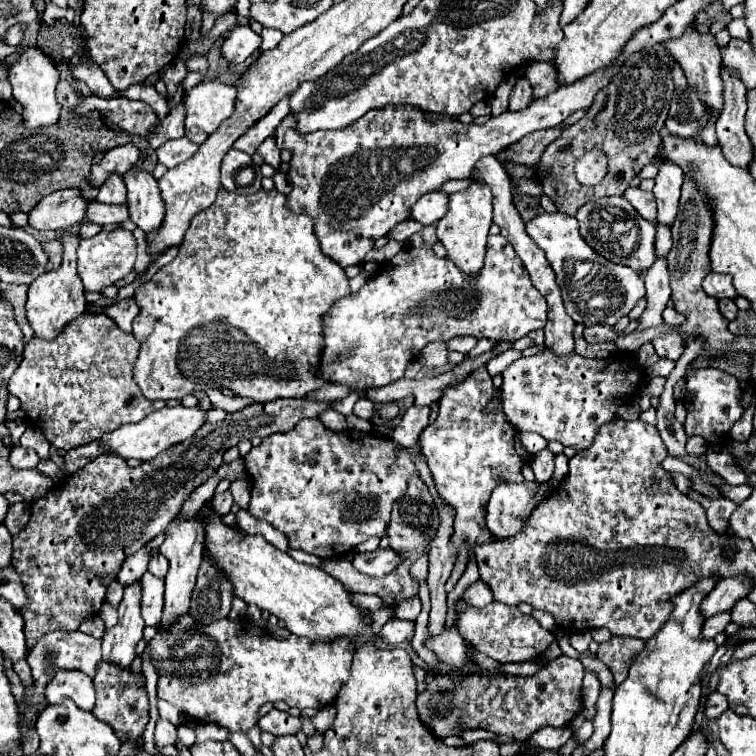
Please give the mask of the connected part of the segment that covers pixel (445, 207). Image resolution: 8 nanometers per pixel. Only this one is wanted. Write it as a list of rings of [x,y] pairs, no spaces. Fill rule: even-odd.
[[[431,191],[429,195],[423,195],[411,209],[411,219],[429,225],[437,223],[437,219],[445,217],[445,211],[449,211],[449,195],[443,191]]]

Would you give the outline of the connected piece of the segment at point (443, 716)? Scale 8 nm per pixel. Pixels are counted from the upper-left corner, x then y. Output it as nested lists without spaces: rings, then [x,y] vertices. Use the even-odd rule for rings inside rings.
[[[561,655],[531,677],[471,675],[461,683],[449,677],[435,677],[429,689],[417,697],[417,711],[435,737],[459,735],[461,729],[481,727],[509,739],[525,741],[533,731],[545,725],[565,727],[571,723],[581,711],[583,673],[583,663],[579,659]]]

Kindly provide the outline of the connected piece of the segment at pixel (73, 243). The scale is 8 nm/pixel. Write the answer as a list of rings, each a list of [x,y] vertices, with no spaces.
[[[63,233],[61,243],[65,249],[63,263],[59,269],[47,271],[45,275],[39,275],[31,285],[29,285],[29,299],[27,299],[27,319],[35,331],[37,337],[41,339],[53,339],[63,325],[67,325],[71,319],[81,315],[87,309],[85,301],[85,291],[83,283],[77,275],[77,243],[79,235],[77,233]]]

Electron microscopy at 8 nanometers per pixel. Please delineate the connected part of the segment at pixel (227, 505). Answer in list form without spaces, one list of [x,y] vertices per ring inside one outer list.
[[[225,491],[225,493],[215,493],[213,499],[211,499],[211,505],[213,505],[213,509],[215,509],[219,515],[225,515],[225,513],[231,511],[233,497],[231,497],[229,491]]]

